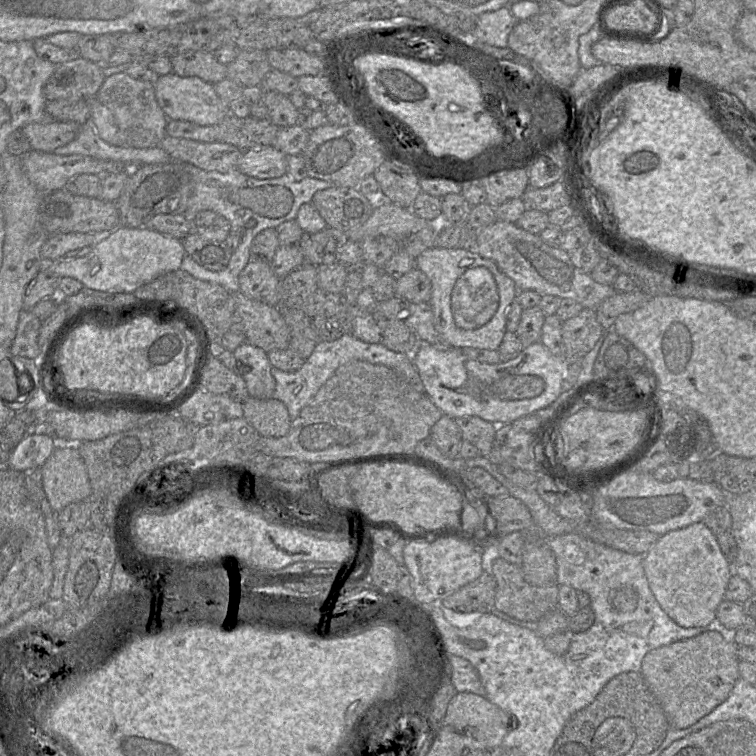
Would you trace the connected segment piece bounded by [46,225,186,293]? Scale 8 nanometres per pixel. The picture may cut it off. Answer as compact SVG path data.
M119 225L106 235L97 236L92 251L72 260L46 262L60 278L80 281L85 288L104 292L133 293L139 287L180 269L186 252L182 240L155 230Z

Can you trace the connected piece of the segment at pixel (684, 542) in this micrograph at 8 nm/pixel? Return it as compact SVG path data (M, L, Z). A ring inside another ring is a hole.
M703 522L693 523L660 536L655 545L644 554L643 568L656 600L675 623L686 628L706 628L716 624L716 610L724 600L728 582L734 572L716 535Z

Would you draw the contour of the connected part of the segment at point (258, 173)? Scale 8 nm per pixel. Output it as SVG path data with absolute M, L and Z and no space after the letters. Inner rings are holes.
M274 145L251 147L243 151L237 168L257 179L281 177L287 173L287 155Z

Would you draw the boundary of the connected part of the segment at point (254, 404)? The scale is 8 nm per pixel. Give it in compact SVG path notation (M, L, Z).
M248 397L243 402L243 418L260 437L285 436L291 426L288 410L280 400Z

